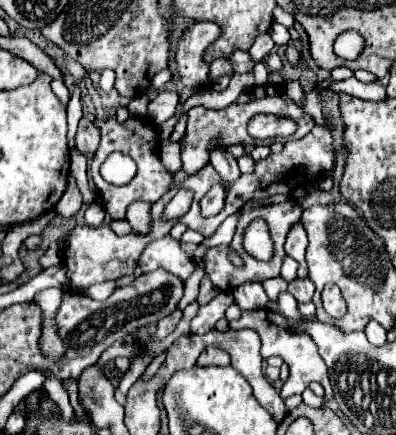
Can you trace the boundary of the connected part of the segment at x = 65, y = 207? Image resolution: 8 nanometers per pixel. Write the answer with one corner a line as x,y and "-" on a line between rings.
69,176
67,190
63,192
63,196
61,196
61,200
57,202
55,210
57,210
59,214
63,214
65,218
71,218
71,216
81,208
81,204
83,204
81,192
79,192
79,188
77,188
77,184
75,184
75,178

